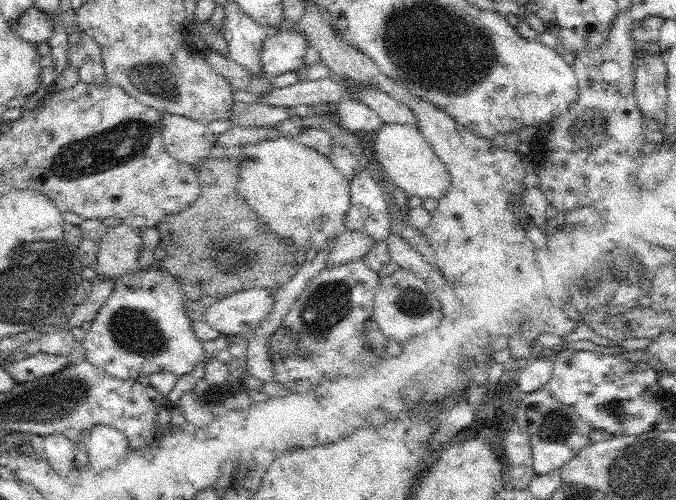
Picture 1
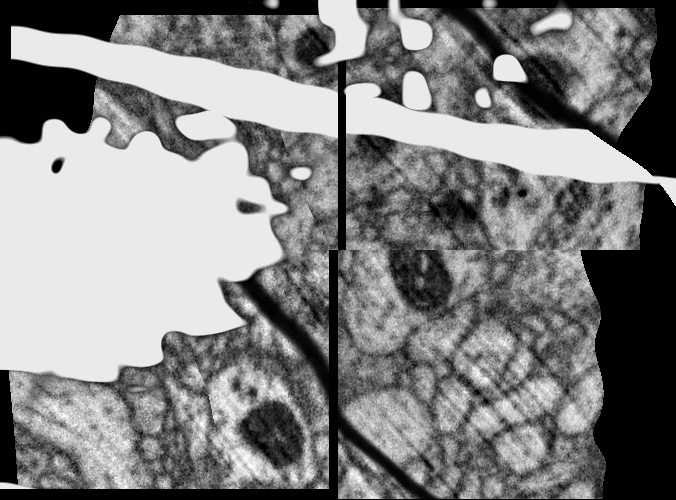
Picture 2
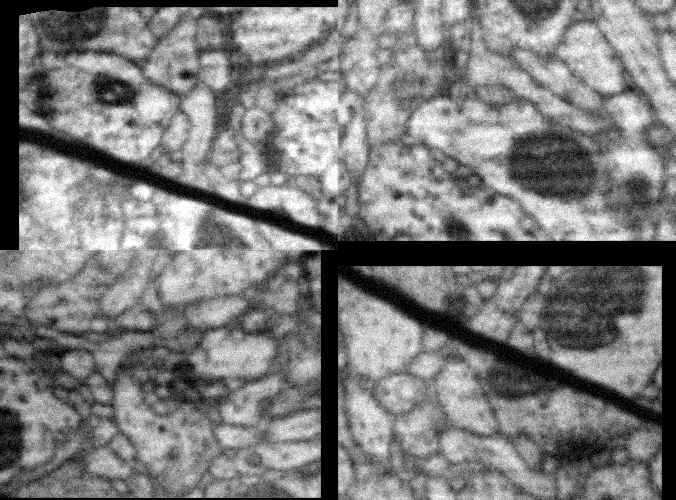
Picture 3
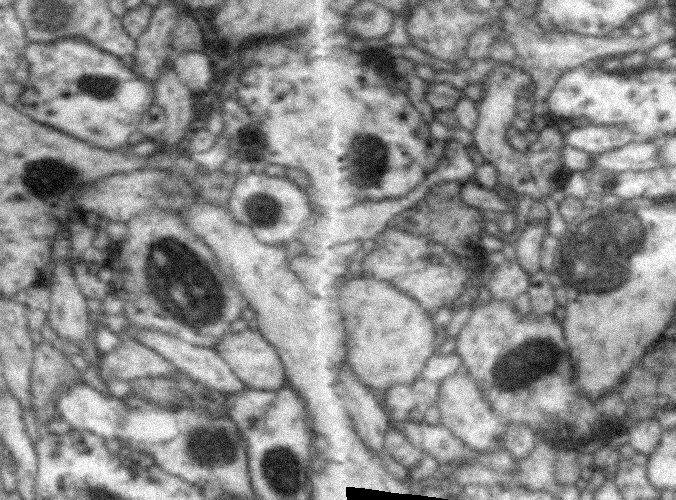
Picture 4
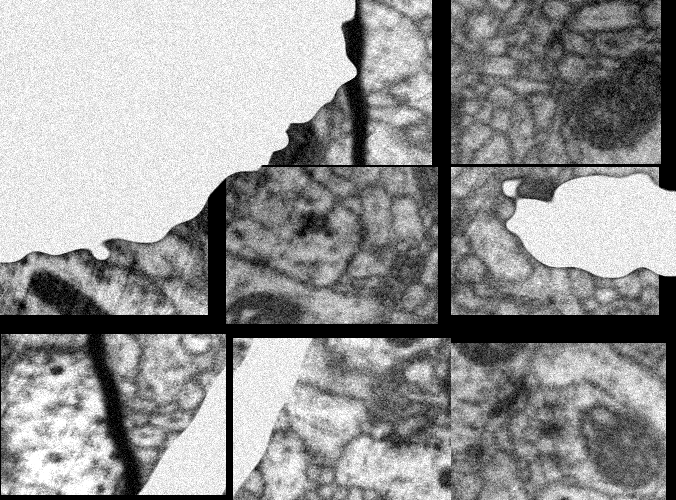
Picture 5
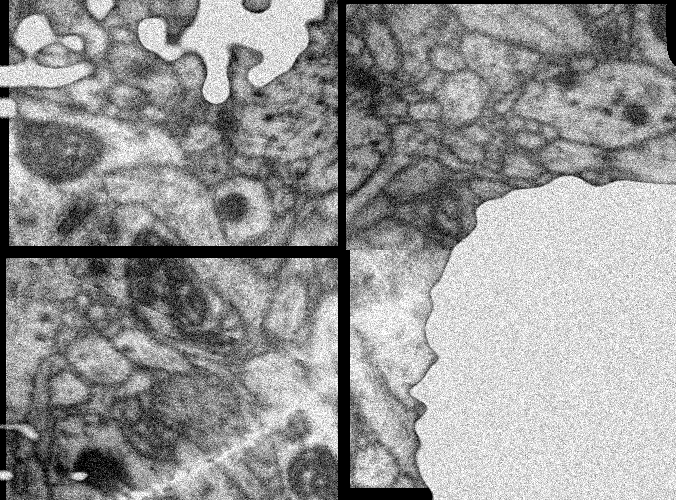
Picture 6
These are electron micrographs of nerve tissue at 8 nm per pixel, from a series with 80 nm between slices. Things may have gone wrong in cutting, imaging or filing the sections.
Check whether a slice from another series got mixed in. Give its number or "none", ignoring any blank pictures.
none

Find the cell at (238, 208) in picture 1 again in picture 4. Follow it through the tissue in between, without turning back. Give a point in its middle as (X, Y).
(441, 216)

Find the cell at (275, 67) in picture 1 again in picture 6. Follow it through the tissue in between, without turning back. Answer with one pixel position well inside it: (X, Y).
(372, 468)

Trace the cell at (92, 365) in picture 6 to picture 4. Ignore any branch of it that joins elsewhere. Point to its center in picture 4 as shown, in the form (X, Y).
(69, 320)

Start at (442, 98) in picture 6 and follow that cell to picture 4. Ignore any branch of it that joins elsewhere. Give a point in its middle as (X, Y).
(539, 173)

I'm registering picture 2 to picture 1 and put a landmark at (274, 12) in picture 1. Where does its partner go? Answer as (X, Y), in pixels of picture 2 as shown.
(559, 435)

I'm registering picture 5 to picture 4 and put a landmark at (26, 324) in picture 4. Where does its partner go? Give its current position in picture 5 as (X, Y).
(454, 489)

